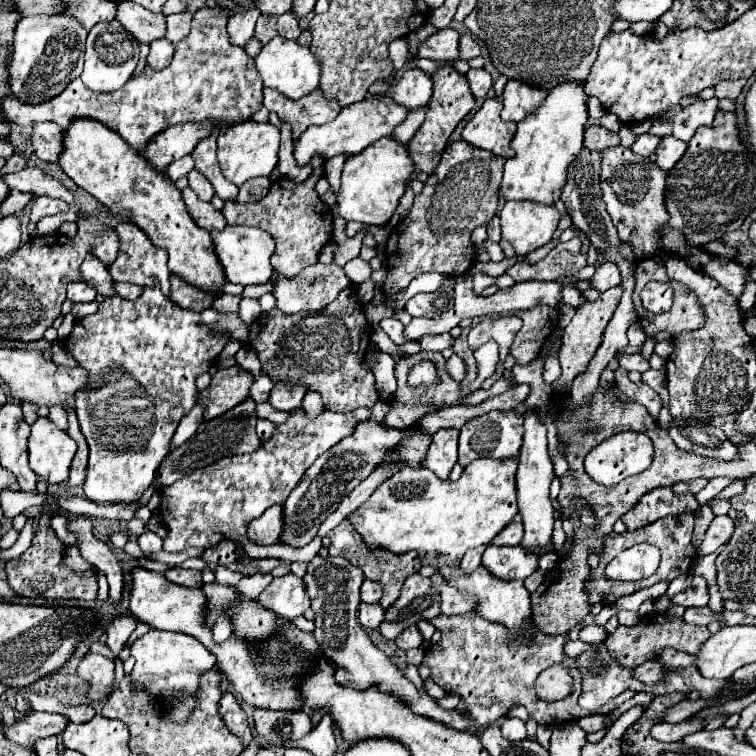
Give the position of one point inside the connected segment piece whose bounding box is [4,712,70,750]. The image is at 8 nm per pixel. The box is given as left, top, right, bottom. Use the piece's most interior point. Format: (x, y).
(39, 725)

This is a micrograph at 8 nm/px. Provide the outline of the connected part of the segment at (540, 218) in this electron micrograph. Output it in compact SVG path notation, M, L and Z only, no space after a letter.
M506 202L500 210L502 238L512 244L516 256L524 256L552 240L560 214L554 206L540 206L536 202Z

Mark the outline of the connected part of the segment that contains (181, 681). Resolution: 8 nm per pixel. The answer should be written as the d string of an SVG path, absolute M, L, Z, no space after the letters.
M150 628L148 634L140 636L132 646L130 652L136 660L134 670L130 674L132 686L138 686L148 696L156 698L162 706L162 716L170 722L184 724L192 716L198 706L198 692L200 692L200 678L208 670L214 668L216 656L196 638L180 632L156 630Z

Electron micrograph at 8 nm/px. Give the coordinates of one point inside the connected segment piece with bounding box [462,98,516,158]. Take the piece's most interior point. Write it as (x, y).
(487, 130)

